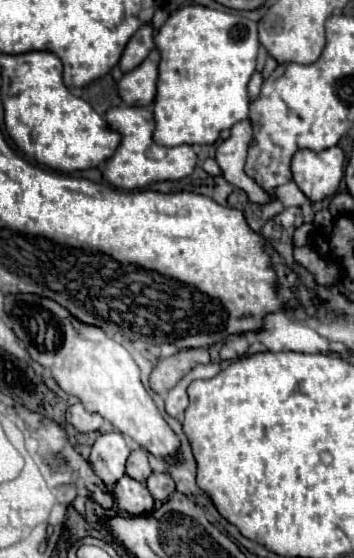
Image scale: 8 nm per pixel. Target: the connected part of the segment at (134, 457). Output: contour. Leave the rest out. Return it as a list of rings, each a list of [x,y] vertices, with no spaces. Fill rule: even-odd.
[[[145,449],[131,451],[127,459],[127,475],[141,483],[147,481],[147,477],[151,475],[151,465],[149,465],[149,453]]]

